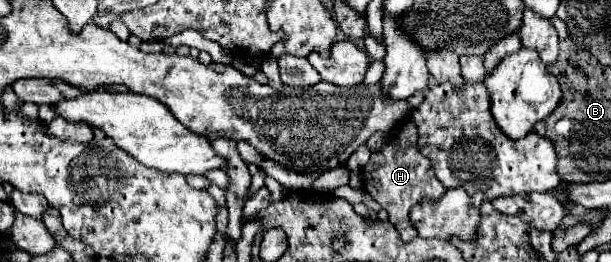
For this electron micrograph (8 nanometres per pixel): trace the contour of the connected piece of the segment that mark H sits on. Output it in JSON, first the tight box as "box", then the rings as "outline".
{"box":[364,118,446,240],"outline":[[[406,118],[390,142],[382,146],[382,150],[374,152],[368,166],[364,168],[364,190],[388,212],[390,222],[402,236],[402,240],[416,238],[414,224],[410,222],[410,208],[418,204],[422,198],[440,198],[446,188],[438,178],[434,178],[434,168],[430,166],[430,160],[422,156],[418,150],[418,130],[410,118]]]}

